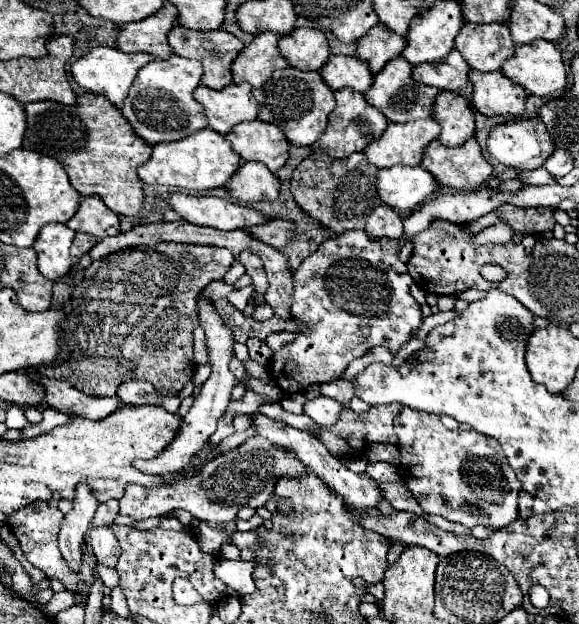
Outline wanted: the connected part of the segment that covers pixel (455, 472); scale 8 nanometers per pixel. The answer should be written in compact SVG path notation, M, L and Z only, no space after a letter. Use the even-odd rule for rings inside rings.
M402 408L400 416L394 420L396 434L400 438L400 478L410 488L418 504L426 514L440 514L450 522L460 522L466 528L486 526L488 530L500 530L518 518L518 492L520 480L516 478L514 470L510 468L500 444L494 442L490 436L476 434L476 430L448 430L442 426L436 414L424 414L420 410Z

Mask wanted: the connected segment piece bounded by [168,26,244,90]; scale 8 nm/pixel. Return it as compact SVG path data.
M174 26L168 34L168 44L172 46L174 54L182 56L182 58L196 58L204 72L202 72L202 84L214 90L220 90L228 84L232 84L232 74L230 74L230 64L234 62L234 58L240 54L240 50L244 48L244 44L230 32L224 30L212 30L212 32L196 32L196 30L188 30L182 26Z

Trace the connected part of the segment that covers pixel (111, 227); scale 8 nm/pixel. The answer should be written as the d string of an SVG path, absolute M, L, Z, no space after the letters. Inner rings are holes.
M86 196L80 202L78 212L68 222L70 230L92 234L96 238L120 234L120 218L116 212L108 210L106 204L96 196Z

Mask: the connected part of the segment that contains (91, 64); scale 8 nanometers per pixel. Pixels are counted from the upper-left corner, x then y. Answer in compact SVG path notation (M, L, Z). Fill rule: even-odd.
M100 46L96 50L90 50L86 56L82 56L80 60L72 62L70 72L74 76L74 80L78 82L78 86L82 86L88 92L100 94L104 98L108 98L114 106L120 106L124 102L124 98L128 96L128 88L132 86L138 70L142 66L146 66L152 58L148 54L126 54L120 52L118 48L108 48L108 46Z

